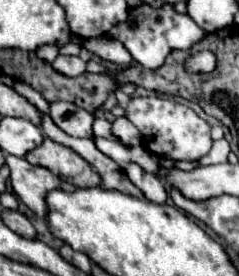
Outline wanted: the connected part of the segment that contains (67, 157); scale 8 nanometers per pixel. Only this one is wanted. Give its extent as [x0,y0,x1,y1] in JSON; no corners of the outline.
[25,136,101,188]

